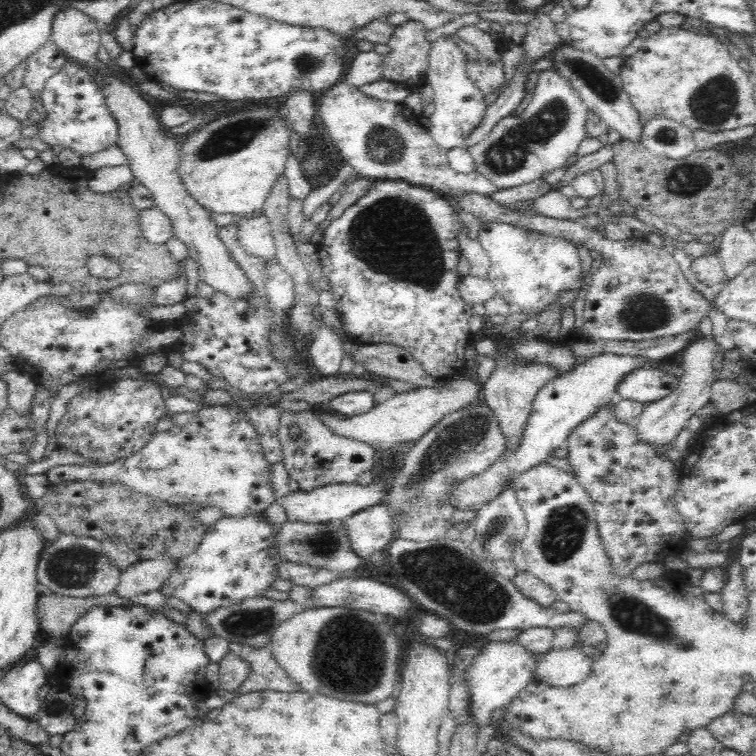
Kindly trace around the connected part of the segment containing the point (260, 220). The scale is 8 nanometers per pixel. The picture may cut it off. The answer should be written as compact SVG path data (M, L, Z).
M257 215L246 222L239 223L238 241L250 254L259 256L264 260L275 258L276 249L272 225L264 215Z

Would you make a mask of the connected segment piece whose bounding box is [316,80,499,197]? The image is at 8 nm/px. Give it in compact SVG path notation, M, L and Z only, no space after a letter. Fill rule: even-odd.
M345 80L326 89L317 98L316 109L320 110L318 114L328 130L329 140L338 148L344 162L349 163L356 170L358 178L403 181L418 187L430 188L430 191L445 196L476 194L490 197L499 190L478 172L466 175L456 173L448 161L447 150L436 144L427 127L420 124L420 117L415 115L405 103L393 103L366 96L359 87L348 84Z

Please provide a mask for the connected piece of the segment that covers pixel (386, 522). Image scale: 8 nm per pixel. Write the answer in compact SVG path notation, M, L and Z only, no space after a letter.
M388 505L370 506L342 520L350 551L368 561L378 550L384 551L394 539L396 523L388 511Z

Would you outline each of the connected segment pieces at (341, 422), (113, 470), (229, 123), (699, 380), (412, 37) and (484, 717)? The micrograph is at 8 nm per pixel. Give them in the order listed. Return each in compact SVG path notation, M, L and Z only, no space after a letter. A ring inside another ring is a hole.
M454 375L453 381L443 389L419 388L416 391L403 392L394 395L390 400L378 404L365 412L356 416L345 416L319 412L316 418L320 419L330 431L340 437L353 438L365 442L370 447L376 449L392 449L397 444L418 440L426 434L432 426L446 414L464 408L470 404L474 398L481 394L482 386L478 382L473 382L469 375Z
M207 406L199 409L196 416L186 426L172 426L167 431L154 435L148 444L133 456L104 466L64 464L57 465L44 473L50 485L74 481L113 480L123 482L130 489L159 498L170 504L200 504L218 506L224 510L223 516L246 516L268 508L274 502L274 493L268 483L270 463L264 459L256 431L248 423L246 413L232 406Z
M282 106L244 109L197 127L179 148L182 183L208 212L238 216L260 212L276 180L285 176L291 131Z
M713 334L710 336L699 335L681 354L679 363L683 368L683 375L678 386L664 398L647 403L642 414L634 422L637 436L648 444L668 444L673 446L674 437L679 430L687 426L688 419L694 416L702 406L710 403L711 388L717 380L716 364L714 359L721 349L715 341Z
M408 20L394 29L388 42L392 52L384 55L384 79L416 88L426 82L431 44L424 39L426 31L427 28L417 20Z
M490 642L485 645L480 655L465 673L468 699L470 699L469 712L477 725L476 736L479 729L493 724L491 715L497 709L503 709L516 697L529 683L535 680L537 660L534 654L529 654L525 648L516 642Z

